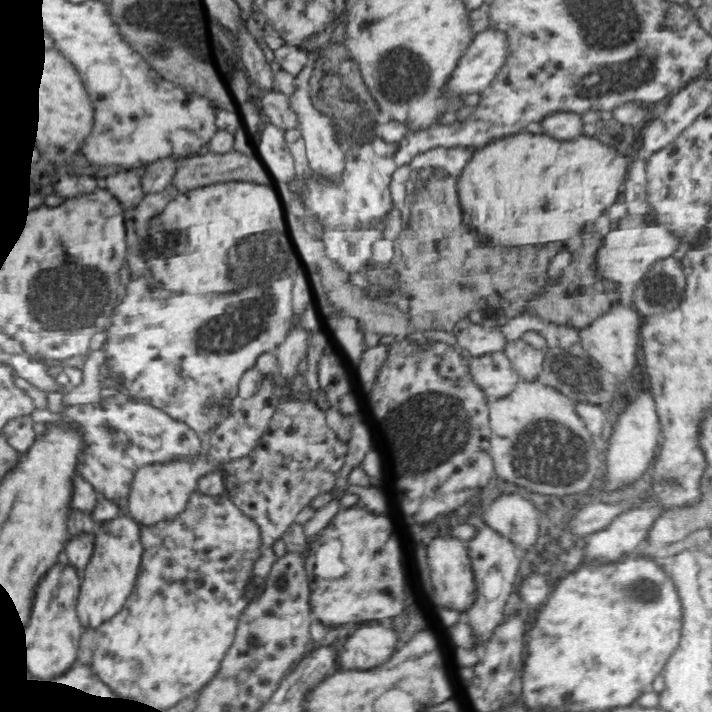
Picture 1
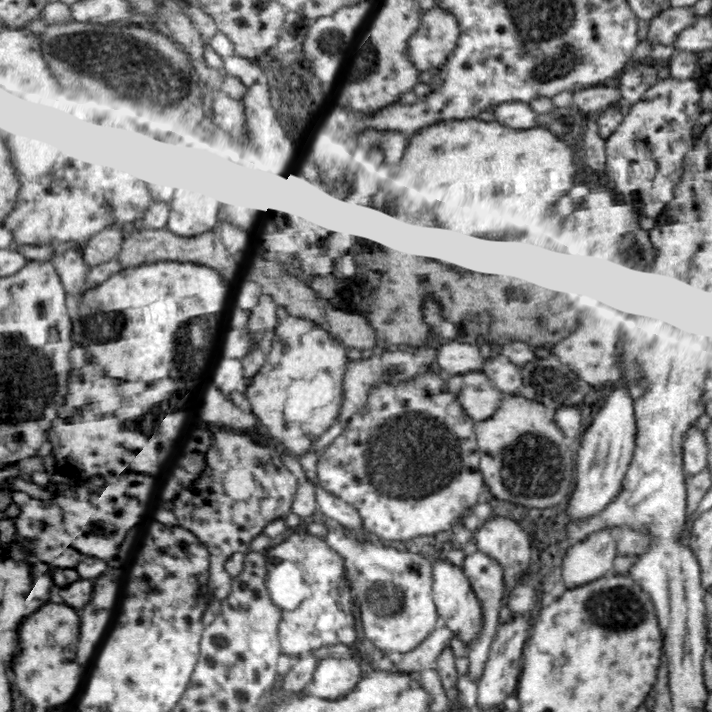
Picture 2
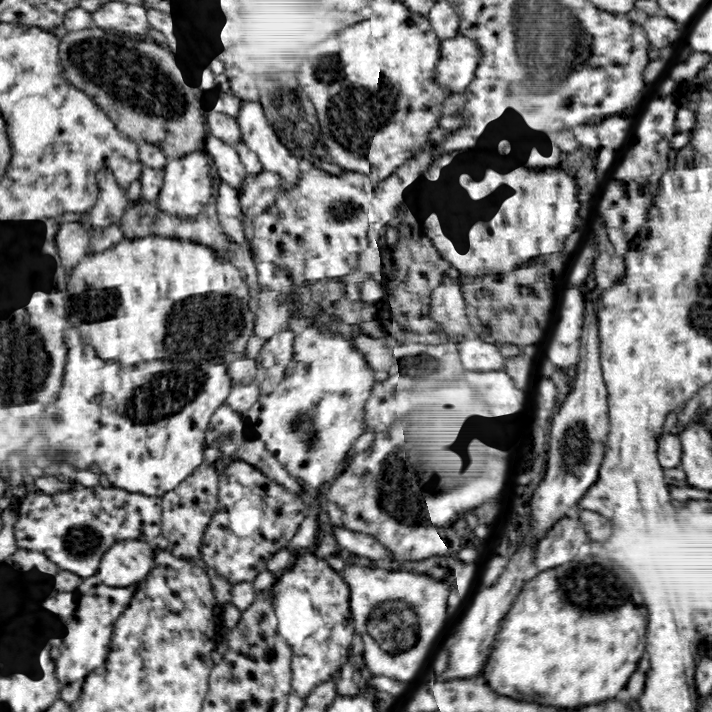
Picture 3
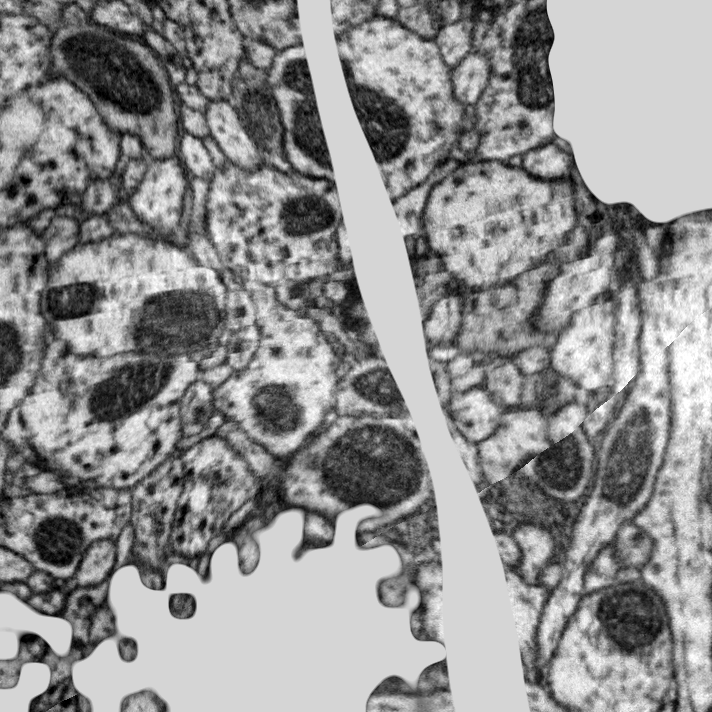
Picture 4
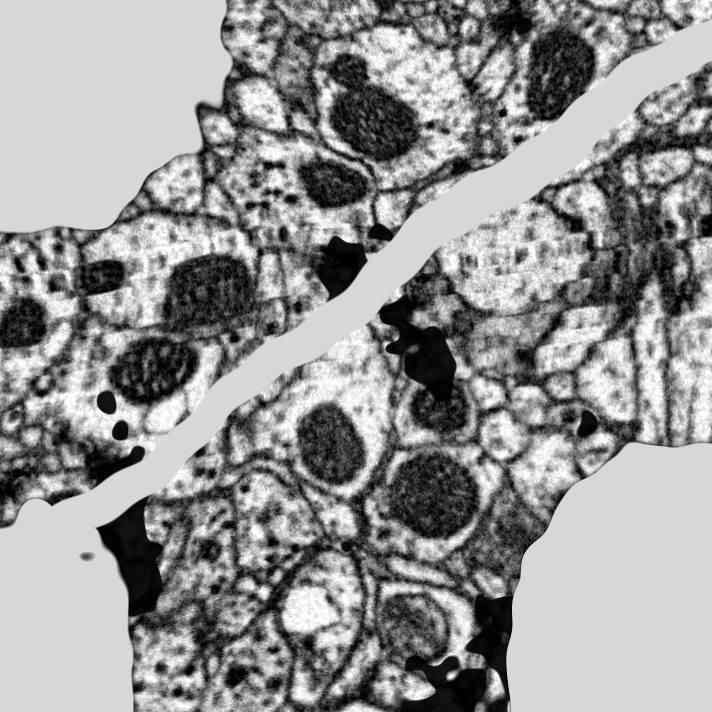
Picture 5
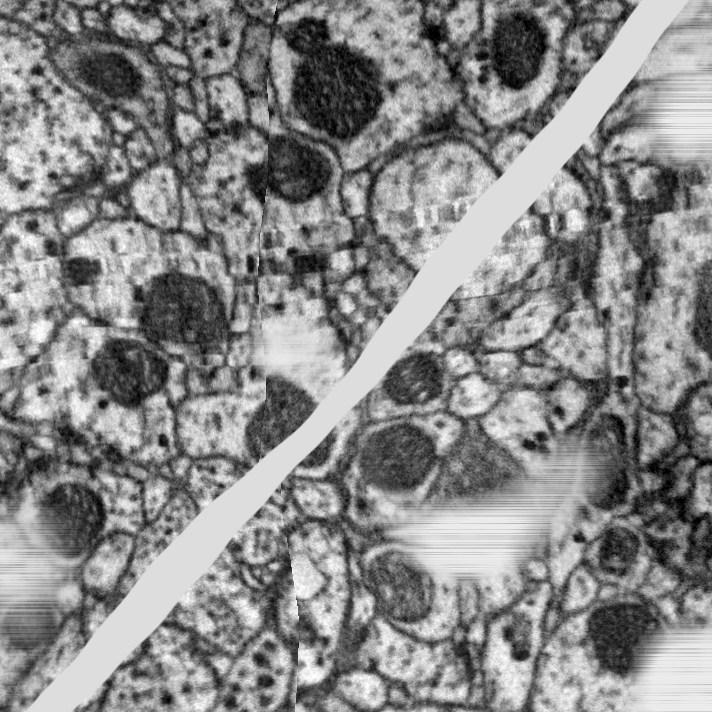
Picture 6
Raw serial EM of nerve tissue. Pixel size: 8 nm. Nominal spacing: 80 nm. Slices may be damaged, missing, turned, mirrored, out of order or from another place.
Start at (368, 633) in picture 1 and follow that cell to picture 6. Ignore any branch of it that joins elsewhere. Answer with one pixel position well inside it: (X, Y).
(367, 691)

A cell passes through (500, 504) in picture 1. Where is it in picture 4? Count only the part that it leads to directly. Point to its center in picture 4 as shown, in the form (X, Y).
(536, 546)

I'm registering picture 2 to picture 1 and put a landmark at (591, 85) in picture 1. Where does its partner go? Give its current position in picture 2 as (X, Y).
(531, 70)

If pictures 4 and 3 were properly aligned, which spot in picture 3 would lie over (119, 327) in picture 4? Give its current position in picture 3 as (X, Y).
(143, 333)

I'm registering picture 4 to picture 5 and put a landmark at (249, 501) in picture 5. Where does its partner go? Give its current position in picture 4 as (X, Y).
(193, 472)

